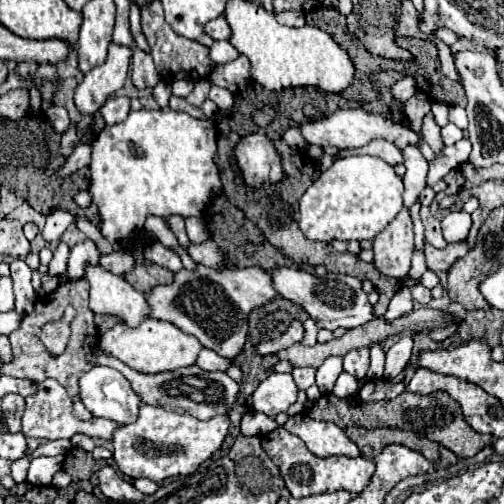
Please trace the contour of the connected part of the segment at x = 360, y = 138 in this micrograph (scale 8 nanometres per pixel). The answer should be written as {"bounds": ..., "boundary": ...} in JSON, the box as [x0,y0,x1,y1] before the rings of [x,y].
{"bounds":[300,108,418,148],"boundary":[[[348,108],[348,110],[336,110],[334,114],[326,116],[326,118],[318,118],[318,120],[308,120],[304,124],[300,124],[300,132],[304,136],[306,142],[310,144],[318,144],[318,146],[338,146],[338,148],[362,148],[364,144],[368,144],[374,138],[384,138],[388,142],[392,142],[398,148],[404,148],[406,144],[418,144],[418,136],[410,130],[404,128],[402,124],[396,124],[392,120],[382,118],[380,114],[370,114],[364,108]]]}

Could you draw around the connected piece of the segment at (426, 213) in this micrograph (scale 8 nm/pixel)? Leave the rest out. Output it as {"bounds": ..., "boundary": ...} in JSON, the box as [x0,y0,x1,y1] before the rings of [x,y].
{"bounds":[420,206,448,248],"boundary":[[[422,206],[422,210],[420,210],[420,218],[422,218],[424,228],[426,228],[426,240],[428,240],[434,248],[446,248],[446,244],[448,244],[448,242],[446,242],[446,240],[444,240],[444,236],[442,236],[440,220],[432,216],[430,208]]]}

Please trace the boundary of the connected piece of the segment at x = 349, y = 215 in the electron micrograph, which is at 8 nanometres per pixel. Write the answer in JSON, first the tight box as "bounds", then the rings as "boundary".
{"bounds":[300,156,404,240],"boundary":[[[374,156],[336,160],[300,198],[300,230],[310,240],[372,240],[402,210],[404,182],[394,168]]]}

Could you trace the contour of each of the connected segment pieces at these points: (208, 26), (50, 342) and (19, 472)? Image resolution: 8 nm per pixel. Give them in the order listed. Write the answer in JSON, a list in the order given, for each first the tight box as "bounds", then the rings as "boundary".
[{"bounds":[204,16,230,40],"boundary":[[[218,16],[210,22],[204,24],[204,34],[208,34],[210,38],[214,40],[222,40],[222,38],[228,38],[230,30],[228,30],[228,22],[224,22],[224,16]]]},{"bounds":[40,306,74,356],"boundary":[[[68,306],[64,310],[64,316],[56,322],[48,322],[40,330],[40,342],[52,356],[60,356],[68,344],[70,338],[70,320],[74,318],[74,308]]]},{"bounds":[12,456,30,484],"boundary":[[[26,456],[26,458],[20,458],[20,460],[14,460],[12,462],[12,478],[14,478],[14,482],[16,484],[20,484],[20,482],[26,482],[26,476],[28,476],[28,469],[30,465],[30,456]]]}]

